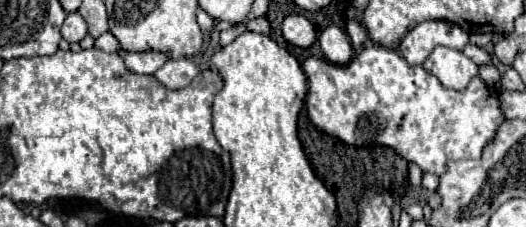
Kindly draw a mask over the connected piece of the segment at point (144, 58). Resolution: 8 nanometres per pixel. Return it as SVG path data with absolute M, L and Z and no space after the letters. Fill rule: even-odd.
M126 52L126 68L136 74L154 74L162 64L168 62L166 52Z

